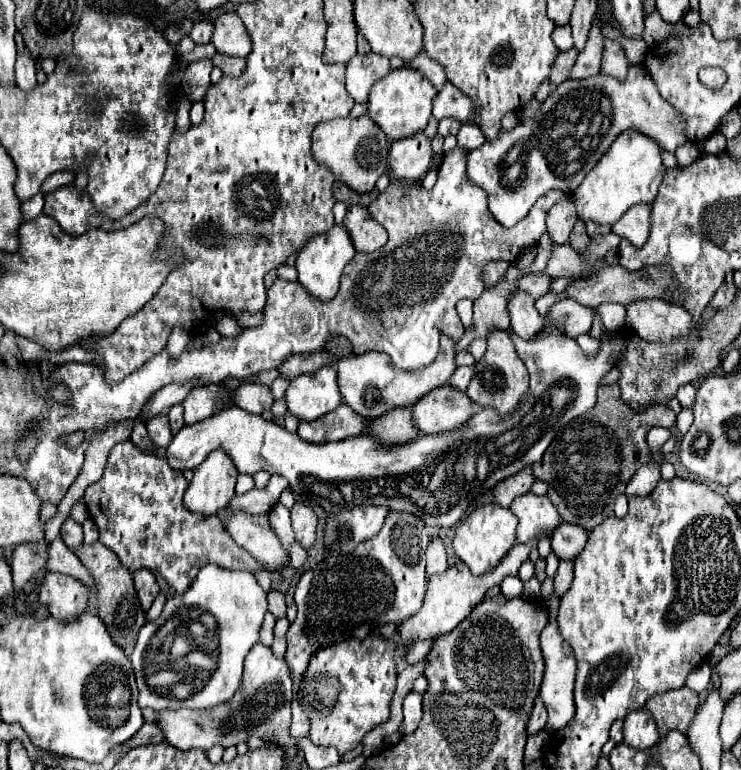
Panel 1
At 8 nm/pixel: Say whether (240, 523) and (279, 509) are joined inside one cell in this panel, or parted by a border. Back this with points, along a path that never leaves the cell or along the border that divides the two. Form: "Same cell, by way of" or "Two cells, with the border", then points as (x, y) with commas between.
Two cells, with the border (268, 515), (271, 530), (274, 532), (274, 535), (277, 536), (278, 541), (281, 542), (283, 548), (286, 550), (286, 555), (289, 556)

